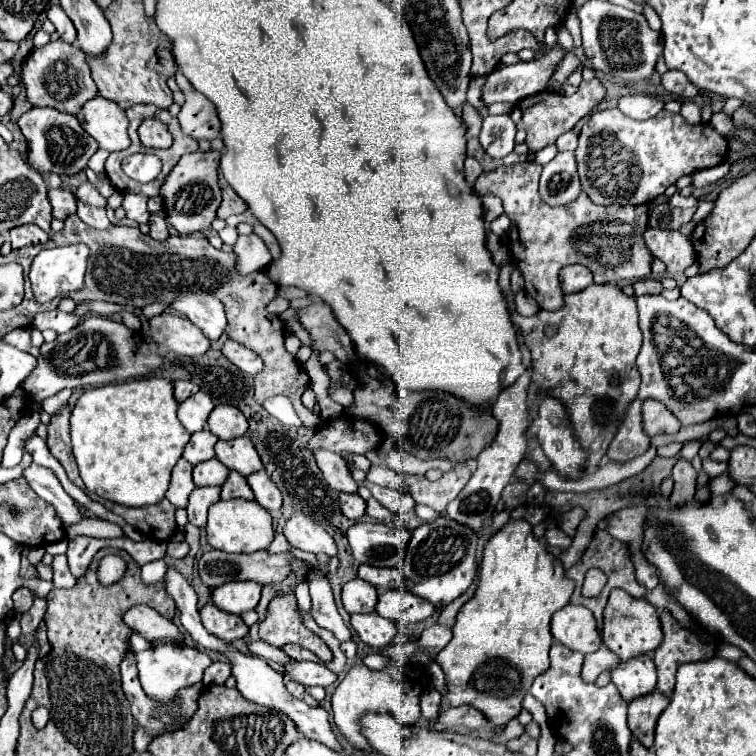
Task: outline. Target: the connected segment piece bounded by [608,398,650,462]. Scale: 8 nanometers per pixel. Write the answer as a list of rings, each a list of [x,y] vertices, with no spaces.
[[[634,398],[626,408],[622,424],[608,448],[608,458],[614,462],[628,462],[644,454],[650,446],[650,436],[642,430],[642,400]]]

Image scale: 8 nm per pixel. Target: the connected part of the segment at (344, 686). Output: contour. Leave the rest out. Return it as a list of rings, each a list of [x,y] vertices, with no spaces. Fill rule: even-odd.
[[[362,663],[352,666],[346,672],[344,680],[338,684],[336,692],[332,694],[334,724],[352,746],[366,752],[374,752],[374,748],[360,732],[358,720],[362,718],[362,714],[386,712],[398,724],[414,726],[420,720],[420,696],[426,690],[426,686],[428,686],[428,672],[414,664],[406,664],[406,666],[390,664],[379,671],[368,670]]]

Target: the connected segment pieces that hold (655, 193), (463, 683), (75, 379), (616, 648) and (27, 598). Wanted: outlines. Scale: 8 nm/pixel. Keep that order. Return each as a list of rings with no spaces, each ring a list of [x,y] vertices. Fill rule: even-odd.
[[[618,108],[596,110],[590,114],[588,122],[582,126],[580,144],[576,148],[578,174],[582,180],[582,190],[590,196],[594,204],[602,206],[636,206],[656,200],[664,190],[686,174],[694,174],[704,168],[718,166],[728,152],[728,140],[712,128],[712,124],[688,124],[680,114],[662,110],[650,120],[638,122],[624,116]]]
[[[510,520],[494,534],[484,548],[478,590],[460,608],[452,640],[436,656],[446,674],[448,704],[474,706],[494,726],[506,726],[516,718],[534,678],[550,668],[550,618],[570,602],[572,592],[574,582],[564,576],[560,560],[546,552],[544,542],[534,538],[526,520]],[[502,662],[516,670],[514,680],[508,680],[508,672],[500,674]]]
[[[88,316],[70,332],[60,334],[54,342],[44,342],[36,360],[36,368],[20,384],[36,402],[54,396],[64,388],[88,388],[144,378],[164,362],[154,342],[140,338],[138,332],[128,330],[120,320],[108,316]]]
[[[612,590],[604,608],[604,644],[620,658],[630,660],[652,652],[662,642],[662,628],[658,610],[644,598],[632,598],[622,590]]]
[[[28,588],[16,590],[16,592],[14,592],[14,610],[26,612],[26,610],[32,606],[32,600],[34,600],[34,596],[32,596],[32,592],[30,592]]]

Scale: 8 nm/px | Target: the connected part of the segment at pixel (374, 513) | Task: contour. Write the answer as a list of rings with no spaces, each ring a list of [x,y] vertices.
[[[370,498],[366,502],[366,514],[378,522],[384,522],[384,524],[394,524],[396,522],[396,514],[392,514],[390,510],[386,510],[378,500]]]

